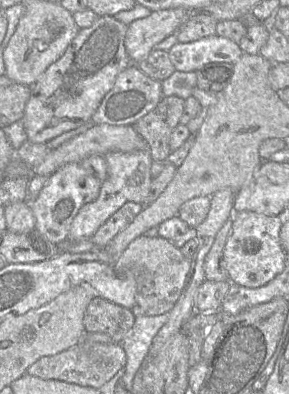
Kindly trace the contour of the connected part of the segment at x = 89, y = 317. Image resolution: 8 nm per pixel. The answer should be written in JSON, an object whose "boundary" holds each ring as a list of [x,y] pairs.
{"boundary":[[[98,296],[90,301],[83,318],[86,333],[105,333],[118,344],[131,329],[134,321],[135,316],[131,309]]]}

